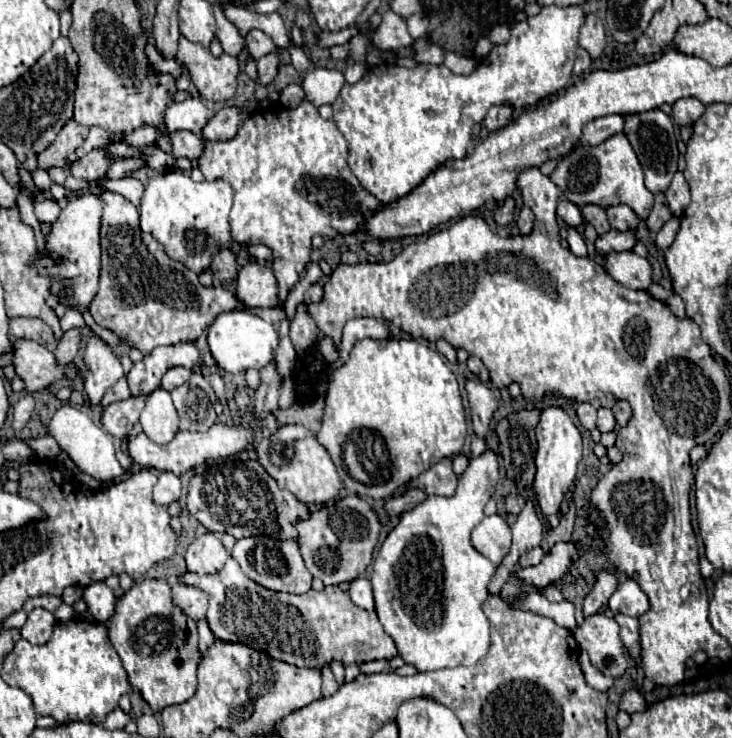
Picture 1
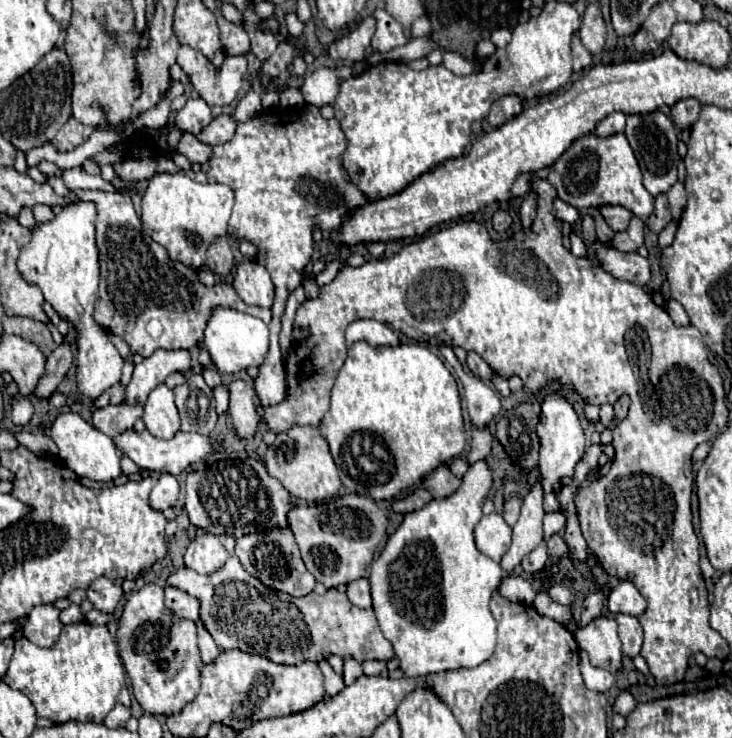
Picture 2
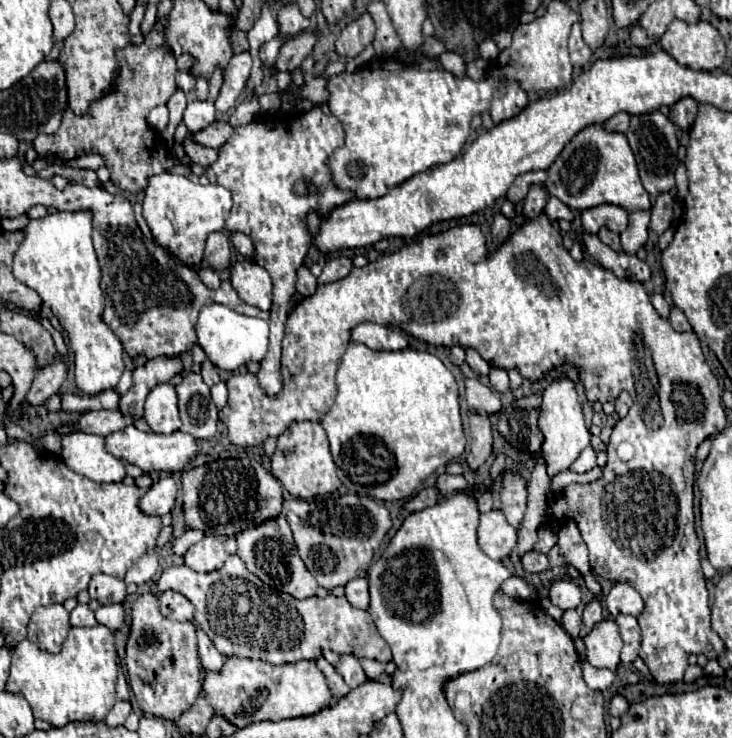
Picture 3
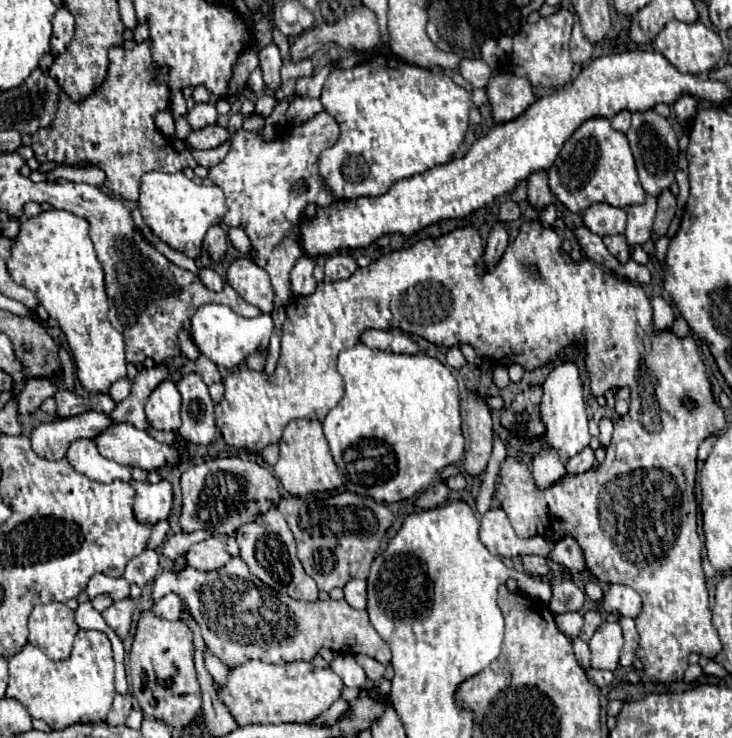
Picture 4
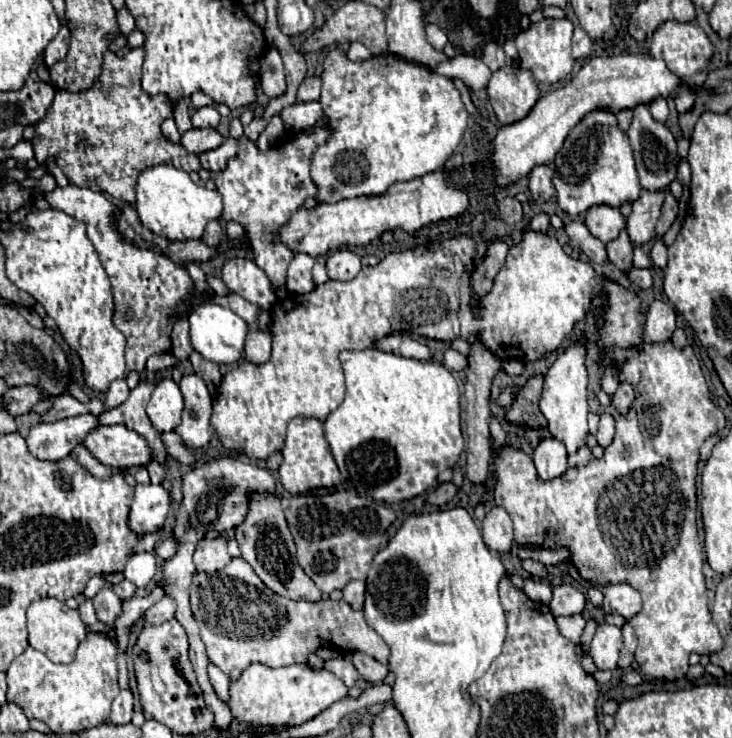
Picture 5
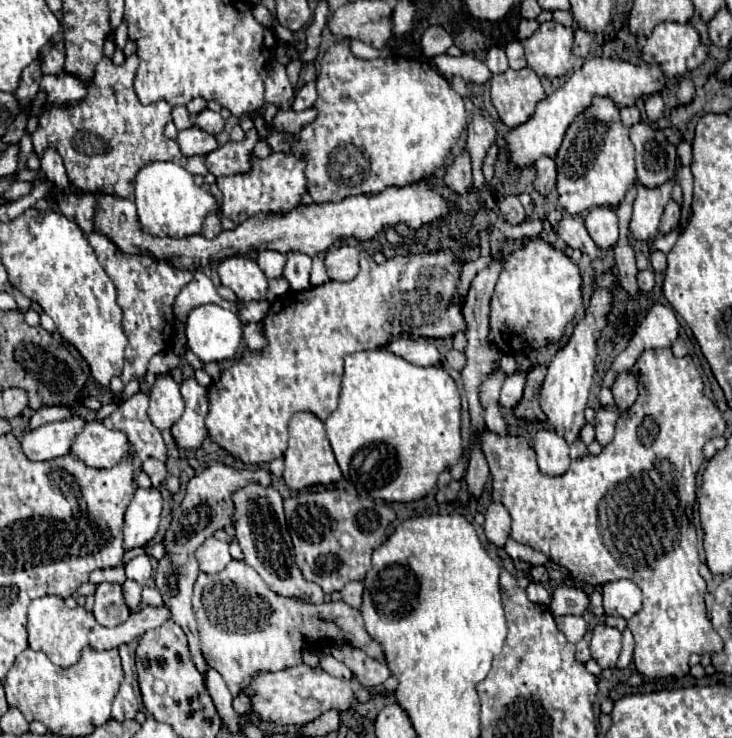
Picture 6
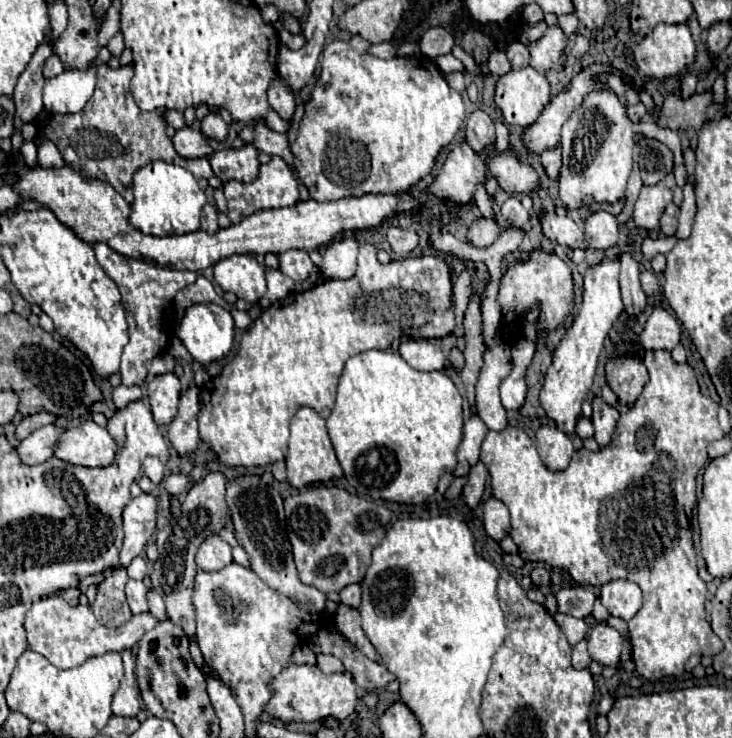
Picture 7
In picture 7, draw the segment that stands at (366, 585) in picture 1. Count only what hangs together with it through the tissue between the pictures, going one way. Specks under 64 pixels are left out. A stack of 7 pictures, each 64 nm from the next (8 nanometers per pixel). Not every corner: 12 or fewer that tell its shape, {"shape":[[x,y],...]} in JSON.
{"shape":[[348,584],[340,590],[340,602],[358,608],[360,584]]}

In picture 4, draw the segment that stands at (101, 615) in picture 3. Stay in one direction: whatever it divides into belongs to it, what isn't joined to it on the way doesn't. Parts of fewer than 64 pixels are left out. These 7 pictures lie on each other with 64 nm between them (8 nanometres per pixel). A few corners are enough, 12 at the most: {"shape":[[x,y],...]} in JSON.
{"shape":[[132,598],[112,602],[102,618],[124,640],[132,624]]}

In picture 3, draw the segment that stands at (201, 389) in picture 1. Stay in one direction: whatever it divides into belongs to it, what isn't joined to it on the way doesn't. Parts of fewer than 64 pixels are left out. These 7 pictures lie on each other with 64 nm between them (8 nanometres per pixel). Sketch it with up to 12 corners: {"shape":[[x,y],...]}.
{"shape":[[202,376],[176,386],[182,432],[216,434],[218,408]]}

